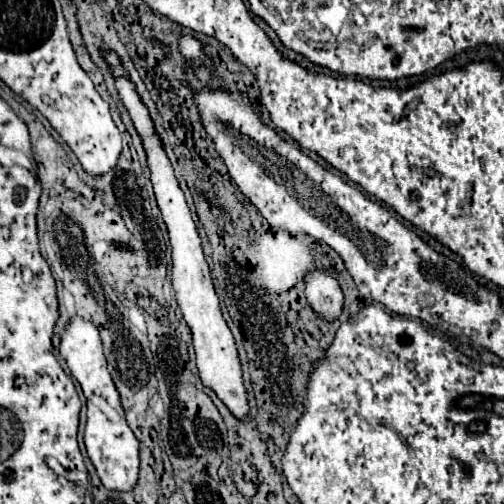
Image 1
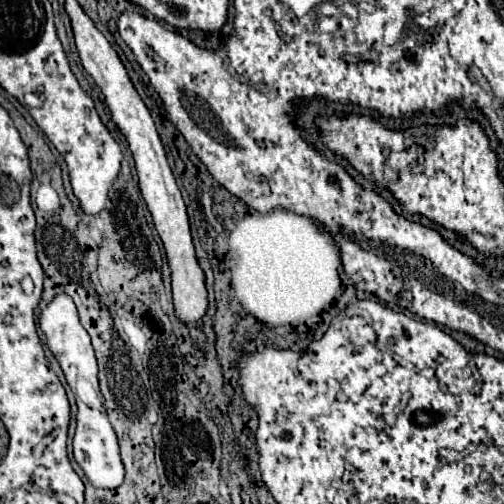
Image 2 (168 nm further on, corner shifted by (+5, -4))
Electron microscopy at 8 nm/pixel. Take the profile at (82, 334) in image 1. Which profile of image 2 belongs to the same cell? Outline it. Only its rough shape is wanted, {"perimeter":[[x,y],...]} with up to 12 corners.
{"perimeter":[[67,295],[39,319],[77,401],[75,461],[115,489],[123,461],[91,337]]}

